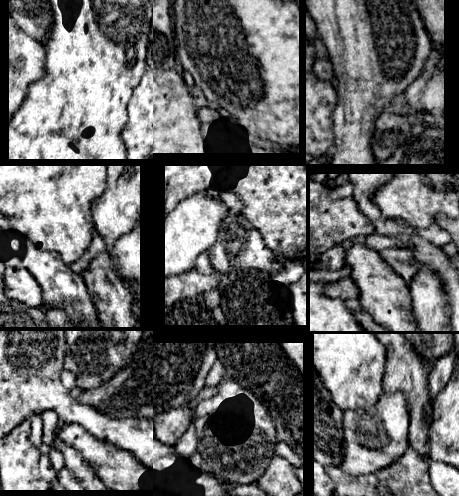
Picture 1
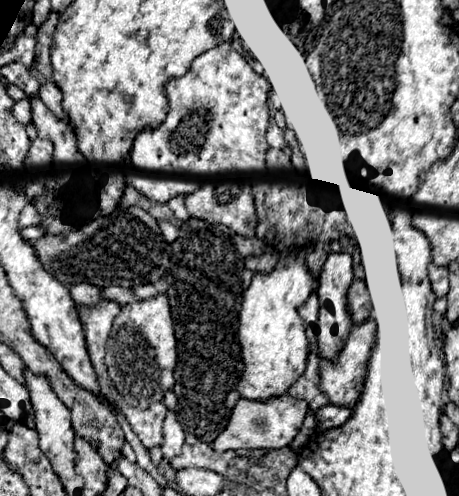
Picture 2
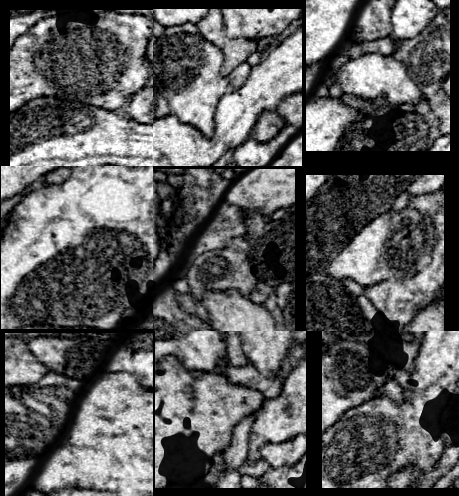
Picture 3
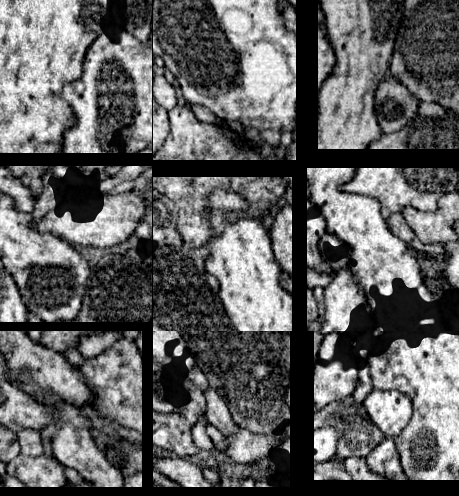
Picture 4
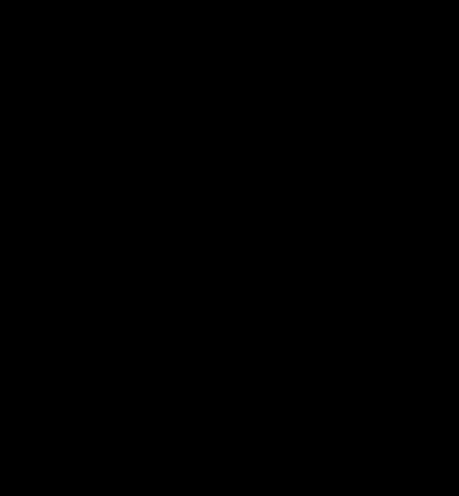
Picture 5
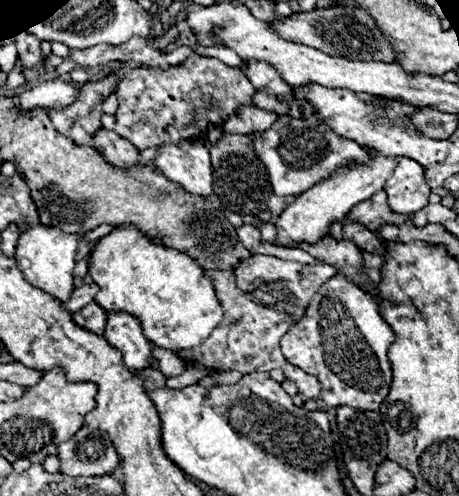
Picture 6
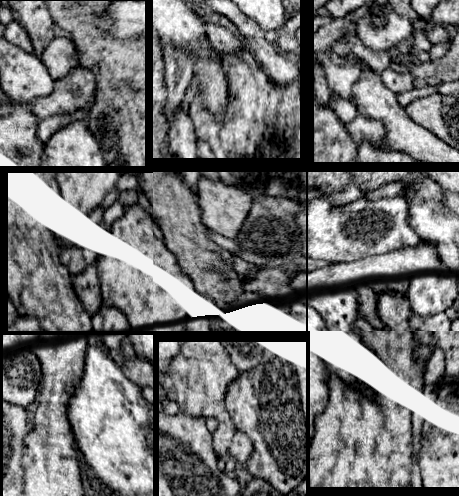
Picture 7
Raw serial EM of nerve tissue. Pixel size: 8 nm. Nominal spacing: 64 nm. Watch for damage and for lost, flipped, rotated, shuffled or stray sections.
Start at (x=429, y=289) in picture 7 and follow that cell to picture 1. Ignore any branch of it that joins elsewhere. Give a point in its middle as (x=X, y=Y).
(x=20, y=285)

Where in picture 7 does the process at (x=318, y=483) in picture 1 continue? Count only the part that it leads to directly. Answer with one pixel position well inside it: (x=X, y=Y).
(x=182, y=140)

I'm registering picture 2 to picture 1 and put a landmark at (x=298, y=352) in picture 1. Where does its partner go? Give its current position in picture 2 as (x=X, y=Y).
(x=244, y=341)

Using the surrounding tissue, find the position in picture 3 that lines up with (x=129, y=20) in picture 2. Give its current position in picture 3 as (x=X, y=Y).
(x=125, y=444)

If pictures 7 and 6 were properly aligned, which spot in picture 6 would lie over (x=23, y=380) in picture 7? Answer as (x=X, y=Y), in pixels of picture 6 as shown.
(x=98, y=452)

